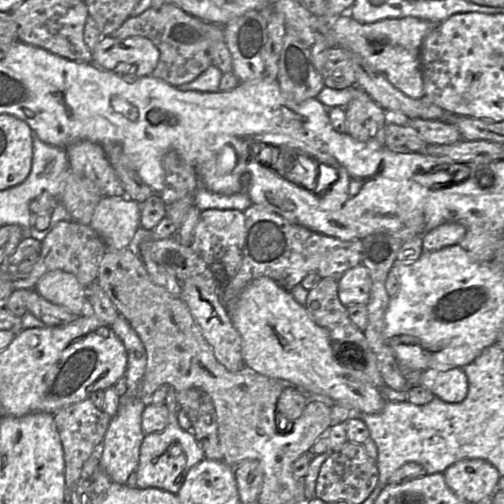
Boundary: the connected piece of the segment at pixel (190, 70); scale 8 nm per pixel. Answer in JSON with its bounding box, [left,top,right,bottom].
[110,3,225,88]

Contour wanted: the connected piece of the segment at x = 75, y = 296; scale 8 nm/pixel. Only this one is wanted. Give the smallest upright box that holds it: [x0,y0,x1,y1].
[35,271,87,315]

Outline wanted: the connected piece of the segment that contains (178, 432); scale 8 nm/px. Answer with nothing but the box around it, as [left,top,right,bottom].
[137,385,205,494]

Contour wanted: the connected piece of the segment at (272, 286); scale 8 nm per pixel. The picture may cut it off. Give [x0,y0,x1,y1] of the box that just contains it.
[229,277,387,414]

